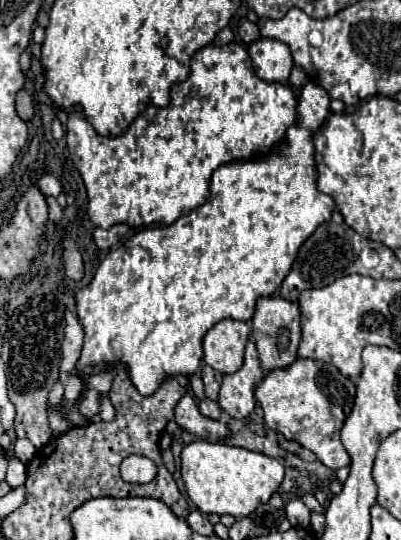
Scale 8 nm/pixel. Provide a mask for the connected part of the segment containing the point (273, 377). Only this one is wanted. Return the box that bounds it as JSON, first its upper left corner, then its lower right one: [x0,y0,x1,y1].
[256,358,356,470]

